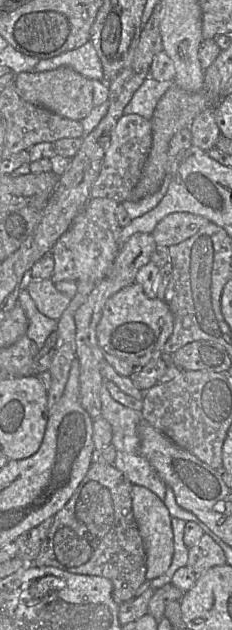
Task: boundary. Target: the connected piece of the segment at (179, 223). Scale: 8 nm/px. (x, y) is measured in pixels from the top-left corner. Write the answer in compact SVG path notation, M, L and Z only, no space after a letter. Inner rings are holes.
M173 212L165 216L153 231L157 245L172 246L178 244L205 227L210 221L190 212Z

